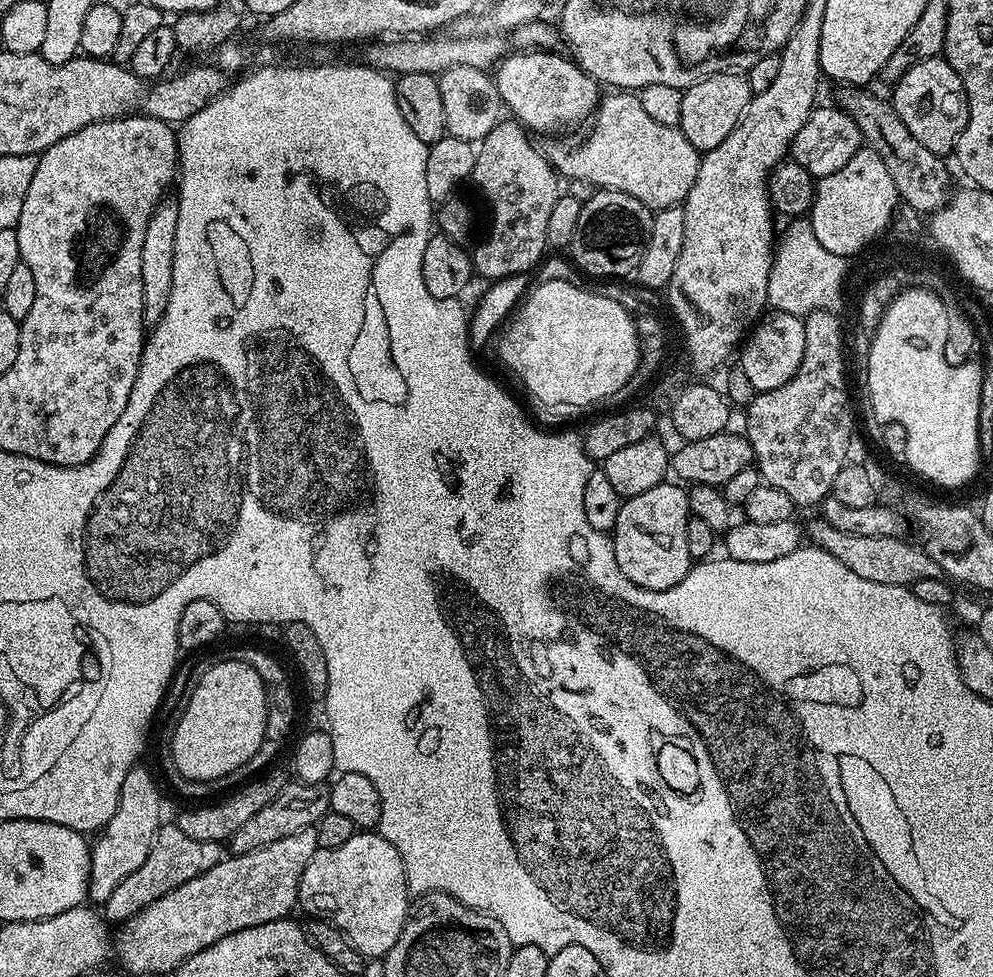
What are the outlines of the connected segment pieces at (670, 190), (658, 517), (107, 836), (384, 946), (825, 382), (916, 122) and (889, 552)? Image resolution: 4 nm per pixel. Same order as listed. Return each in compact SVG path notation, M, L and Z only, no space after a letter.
M616 90L611 94L613 96L605 95L596 105L590 120L592 129L581 144L560 144L550 152L553 168L565 181L586 178L596 184L597 189L609 188L625 192L653 210L683 205L684 199L690 194L690 186L694 186L694 178L698 178L702 154L690 146L690 142L686 142L686 134L682 134L679 128L662 126L654 122L654 118L648 117L639 95L628 90Z
M665 482L645 490L643 494L629 496L618 510L618 522L610 533L614 558L618 570L646 590L670 590L686 578L694 561L686 550L686 526L690 519L688 492L676 482Z
M137 762L122 782L118 810L114 810L114 818L110 818L106 827L101 828L91 841L92 857L87 895L89 901L102 902L110 898L118 885L125 878L130 878L130 874L134 874L134 870L138 870L142 862L146 862L146 854L150 854L150 846L161 826L160 788L156 785L151 770L143 768L143 763Z
M360 830L343 846L334 850L317 848L310 858L300 883L299 903L312 918L327 920L356 947L357 950L369 957L385 957L388 951L398 942L398 934L402 934L404 923L410 915L410 893L406 882L406 870L402 866L402 858L398 850L376 830Z
M817 310L803 317L806 330L806 354L802 366L778 390L757 392L748 403L748 429L746 435L755 467L759 468L763 483L790 494L797 509L812 508L824 503L831 493L838 472L849 463L848 447L852 444L852 404L848 401L848 384L844 381L844 336L840 324L828 310Z
M935 56L929 60L918 62L902 74L902 78L895 81L896 88L890 95L890 102L906 122L906 130L926 146L936 156L947 157L955 149L958 138L968 125L968 99L966 90L962 86L962 78L948 65L948 61Z
M815 518L806 524L806 536L815 547L826 550L842 562L858 578L866 578L870 582L882 582L890 586L907 588L916 582L925 581L926 578L940 578L942 576L938 562L926 554L919 543L911 544L900 536L879 536L878 538L862 538L858 534L845 534L842 530L830 526L823 518Z

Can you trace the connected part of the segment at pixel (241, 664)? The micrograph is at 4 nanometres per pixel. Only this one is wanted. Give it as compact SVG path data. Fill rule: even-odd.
M229 658L212 664L200 676L200 681L188 696L188 705L172 732L170 755L174 766L186 780L212 780L230 775L261 755L260 747L265 747L264 731L268 713L268 690L265 688L258 670L244 660Z

